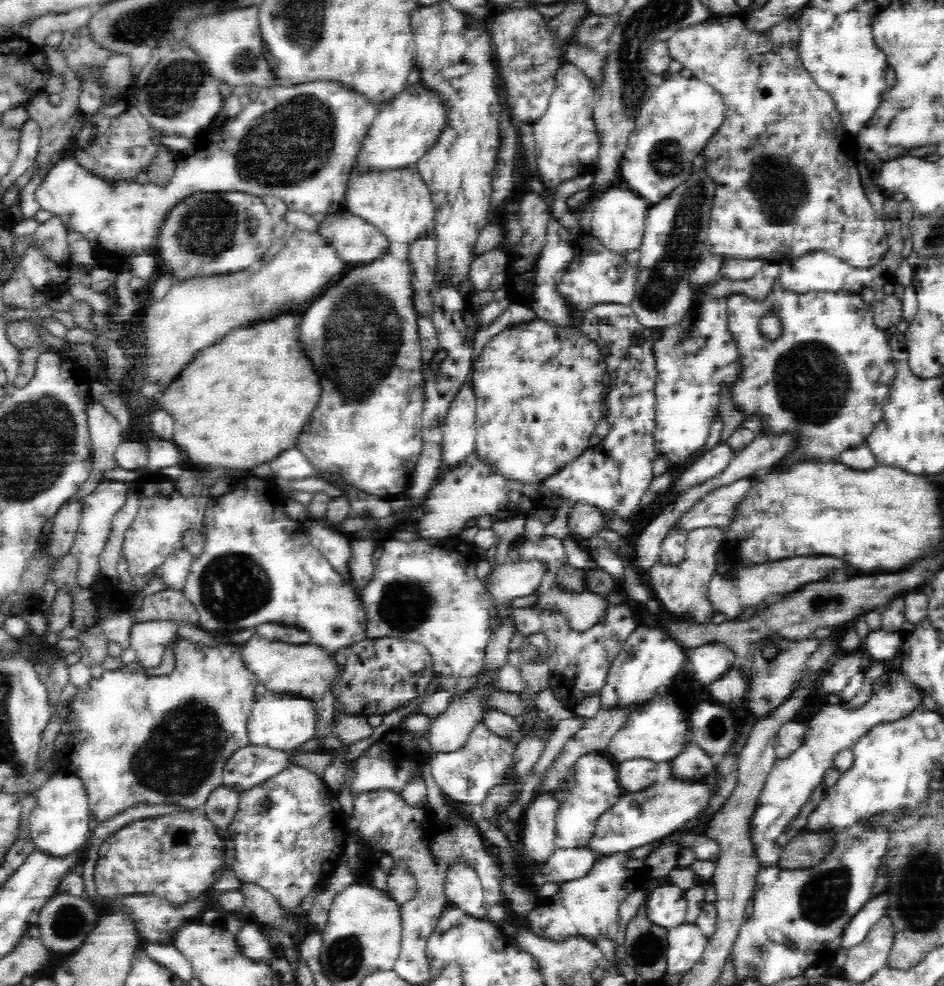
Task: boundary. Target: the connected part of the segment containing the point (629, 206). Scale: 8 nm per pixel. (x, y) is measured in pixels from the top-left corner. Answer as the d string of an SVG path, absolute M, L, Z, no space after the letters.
M605 188L592 201L594 206L589 235L600 240L600 243L613 252L626 254L631 250L638 250L644 236L645 218L652 207L648 201L640 198L629 189Z

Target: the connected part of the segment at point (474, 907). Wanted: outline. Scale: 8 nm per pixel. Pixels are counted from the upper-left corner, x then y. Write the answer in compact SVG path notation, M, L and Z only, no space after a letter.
M456 864L448 871L444 892L449 903L458 906L466 914L486 919L488 904L479 876L465 864Z

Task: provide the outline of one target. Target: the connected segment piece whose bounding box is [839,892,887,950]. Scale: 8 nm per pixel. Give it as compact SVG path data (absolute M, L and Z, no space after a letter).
M884 892L872 896L868 902L865 902L864 906L847 922L841 935L839 948L850 950L860 944L874 924L884 916L886 907L887 895Z

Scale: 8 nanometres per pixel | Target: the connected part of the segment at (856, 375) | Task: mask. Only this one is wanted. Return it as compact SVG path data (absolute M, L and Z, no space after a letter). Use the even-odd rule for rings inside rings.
M777 283L772 286L765 302L756 303L756 301L752 301L751 298L743 294L732 294L732 296L727 297L727 300L728 327L731 328L736 337L736 343L739 344L740 355L742 355L742 364L744 364L744 372L740 374L740 380L736 382L735 388L732 388L731 400L734 400L734 408L738 412L753 414L755 418L762 422L760 434L776 434L788 431L798 431L800 433L801 446L792 455L784 457L783 460L798 460L798 458L810 457L832 460L832 458L838 458L837 453L840 454L844 450L856 448L866 442L867 436L873 431L873 428L882 421L884 399L888 396L893 380L896 378L896 365L891 357L891 346L888 346L891 334L887 329L881 329L873 320L872 304L864 302L860 293L848 290L807 292L799 295L786 292ZM768 314L774 315L774 318L779 321L781 326L781 333L775 339L764 337L764 333L760 329L760 321Z

